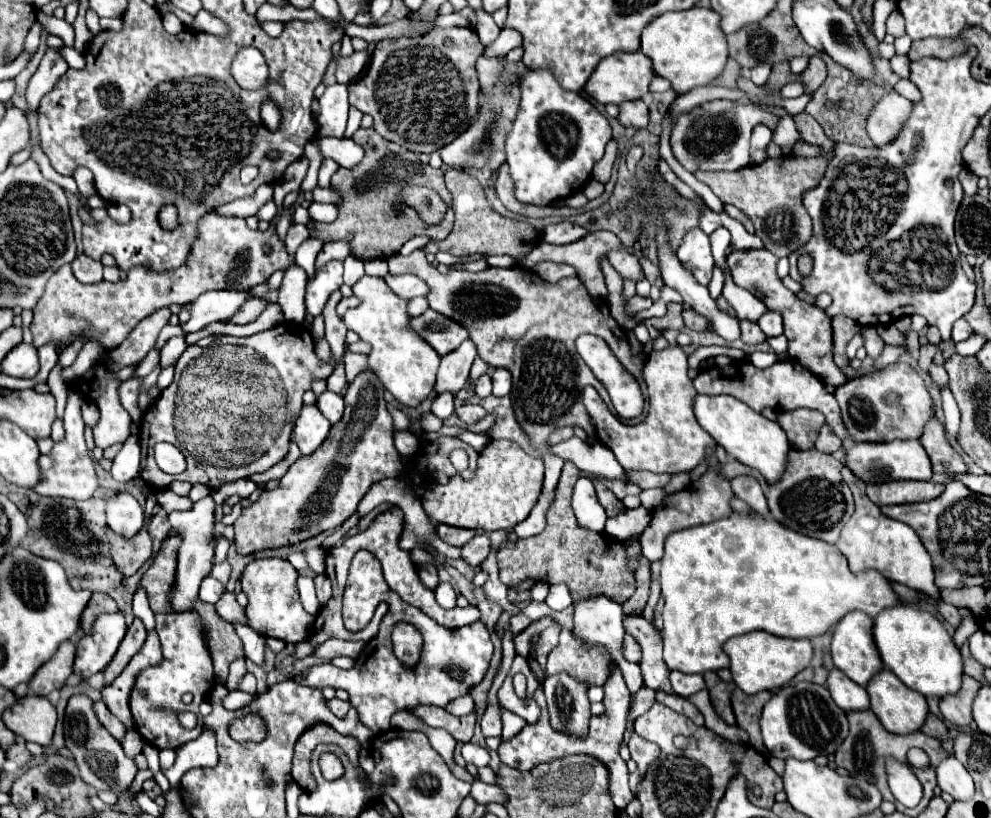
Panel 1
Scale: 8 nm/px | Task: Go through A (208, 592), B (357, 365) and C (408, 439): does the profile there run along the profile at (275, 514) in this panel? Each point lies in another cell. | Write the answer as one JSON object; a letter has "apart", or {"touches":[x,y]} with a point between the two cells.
{"A":"apart","B":{"touches":[357,374]},"C":{"touches":[394,444]}}

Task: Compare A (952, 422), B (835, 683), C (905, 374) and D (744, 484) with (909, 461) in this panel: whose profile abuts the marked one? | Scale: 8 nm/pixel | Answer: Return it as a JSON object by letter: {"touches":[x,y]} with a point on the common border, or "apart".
{"A":"apart","B":"apart","C":{"touches":[882,441]},"D":"apart"}

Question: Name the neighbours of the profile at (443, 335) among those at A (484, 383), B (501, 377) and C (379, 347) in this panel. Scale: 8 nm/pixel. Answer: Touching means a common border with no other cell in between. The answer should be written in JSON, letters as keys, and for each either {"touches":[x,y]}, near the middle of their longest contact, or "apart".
{"A":"apart","B":"apart","C":{"touches":[423,339]}}

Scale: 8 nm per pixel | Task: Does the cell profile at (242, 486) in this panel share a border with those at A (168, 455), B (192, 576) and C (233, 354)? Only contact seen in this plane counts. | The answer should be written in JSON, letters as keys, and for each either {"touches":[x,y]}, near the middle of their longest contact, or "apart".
{"A":"apart","B":{"touches":[214,512]},"C":{"touches":[228,482]}}

